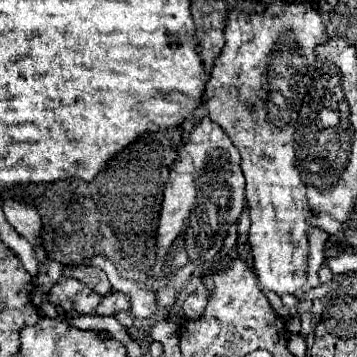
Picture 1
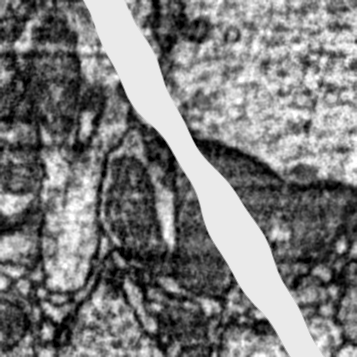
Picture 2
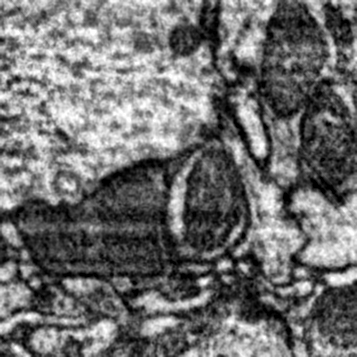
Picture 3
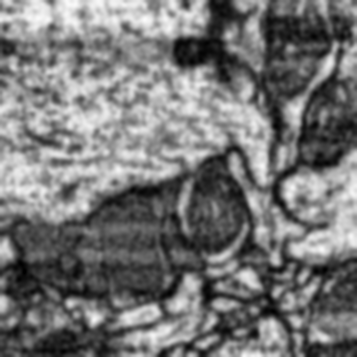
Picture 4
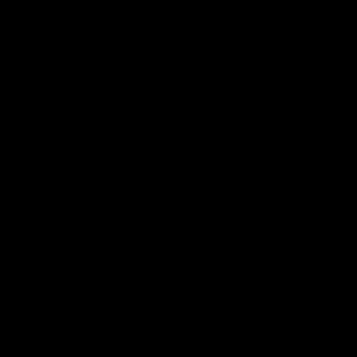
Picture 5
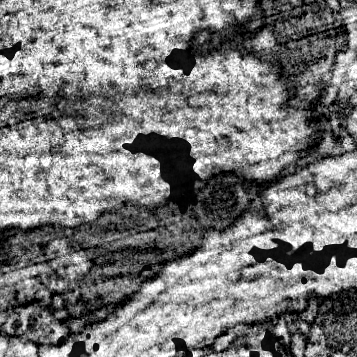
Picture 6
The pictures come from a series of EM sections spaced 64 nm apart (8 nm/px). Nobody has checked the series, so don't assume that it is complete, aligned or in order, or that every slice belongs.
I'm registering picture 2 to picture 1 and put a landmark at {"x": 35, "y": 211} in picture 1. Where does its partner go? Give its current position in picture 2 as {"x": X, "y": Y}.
{"x": 339, "y": 202}

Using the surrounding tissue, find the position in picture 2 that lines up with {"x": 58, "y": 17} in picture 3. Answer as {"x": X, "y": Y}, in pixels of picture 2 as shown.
{"x": 310, "y": 11}

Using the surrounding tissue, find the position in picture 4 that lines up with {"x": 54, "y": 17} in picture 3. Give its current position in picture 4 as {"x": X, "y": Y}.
{"x": 54, "y": 28}

